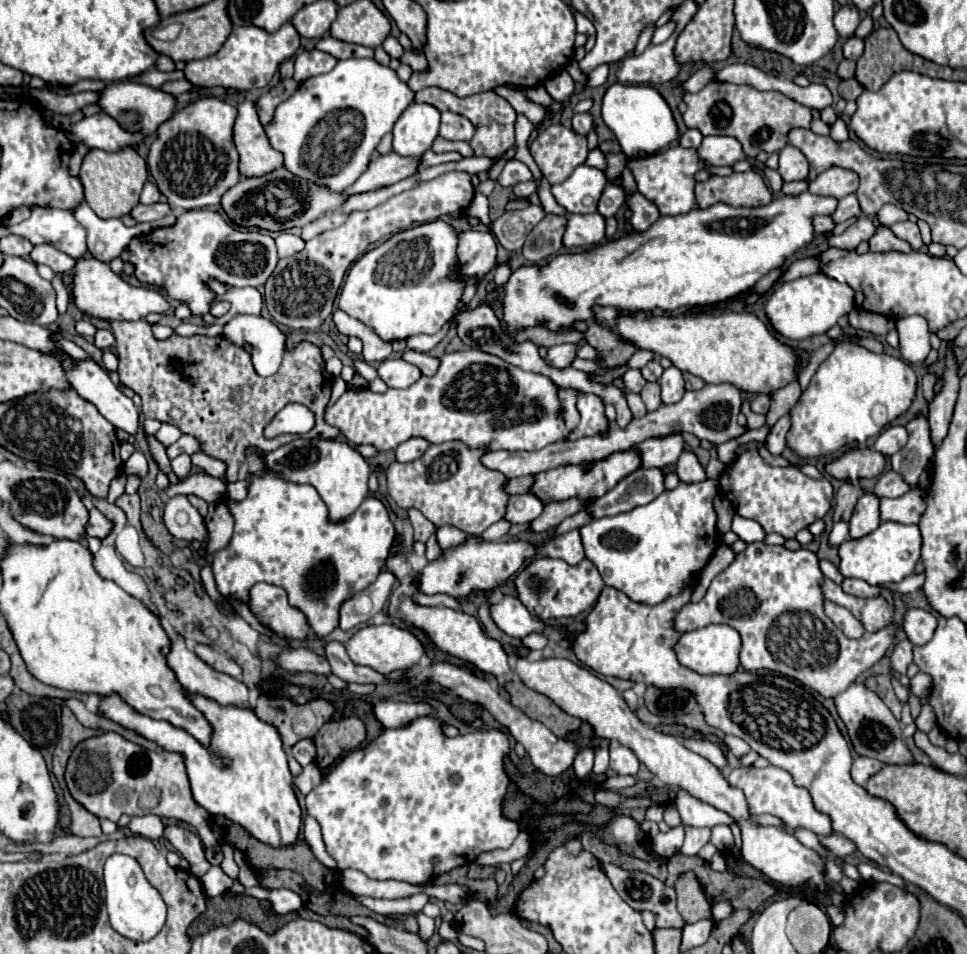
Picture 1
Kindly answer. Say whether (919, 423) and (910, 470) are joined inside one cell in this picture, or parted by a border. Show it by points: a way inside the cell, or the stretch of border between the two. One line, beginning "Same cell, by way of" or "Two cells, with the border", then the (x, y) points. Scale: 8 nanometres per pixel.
Same cell, by way of (922, 448)

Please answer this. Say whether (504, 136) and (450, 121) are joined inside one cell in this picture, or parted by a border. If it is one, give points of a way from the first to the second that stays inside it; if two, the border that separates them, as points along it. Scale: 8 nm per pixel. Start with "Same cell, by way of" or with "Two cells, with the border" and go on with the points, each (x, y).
Two cells, with the border (440, 111), (457, 112), (457, 114), (461, 114), (461, 116), (469, 119), (470, 123), (476, 125), (475, 135), (469, 143)

